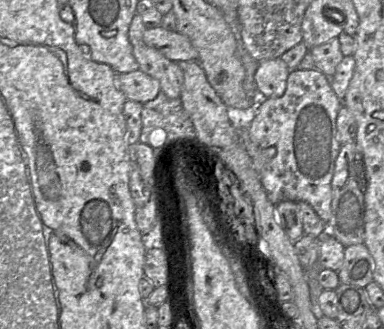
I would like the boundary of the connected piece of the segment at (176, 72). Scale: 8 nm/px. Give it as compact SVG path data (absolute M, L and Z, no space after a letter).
M136 13L129 27L129 41L133 48L133 55L139 64L139 69L160 82L160 88L169 98L180 98L184 81L183 72L177 62L169 60L162 53L145 44L143 34L146 30L141 16Z

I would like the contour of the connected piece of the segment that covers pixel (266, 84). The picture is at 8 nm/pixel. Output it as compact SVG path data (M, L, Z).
M281 58L259 62L255 72L255 82L259 96L261 98L281 97L286 90L290 71Z

